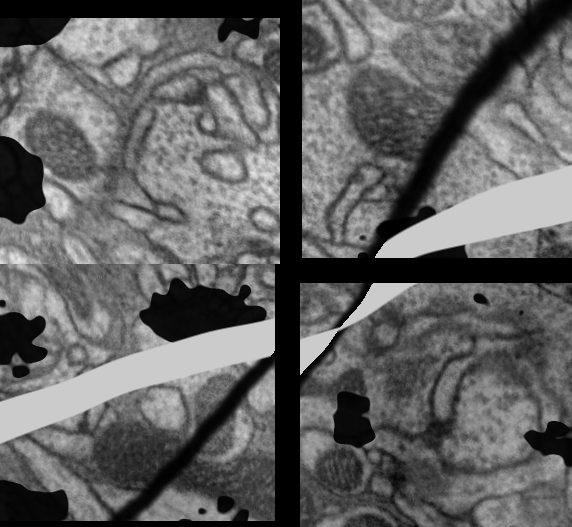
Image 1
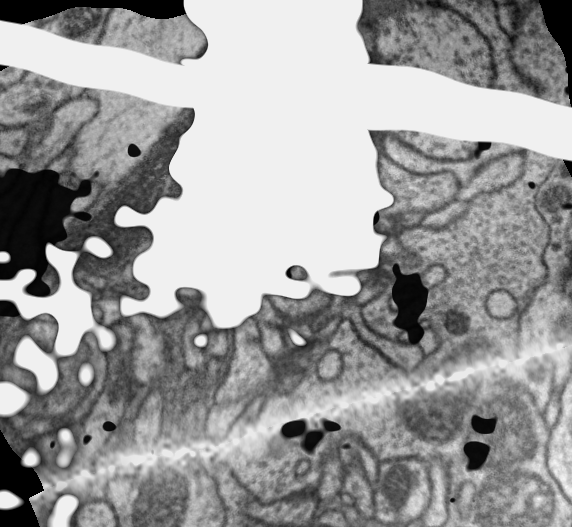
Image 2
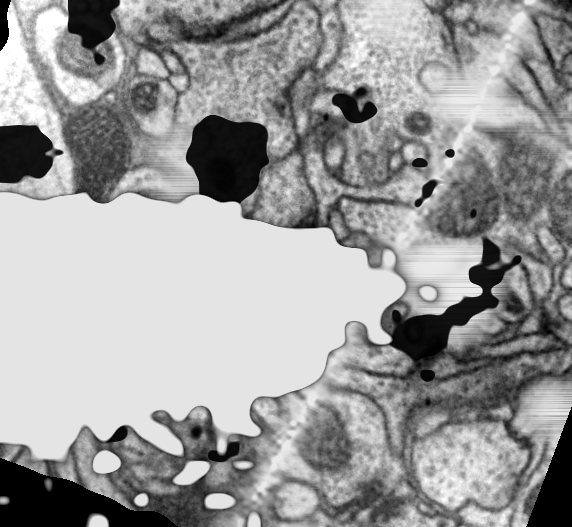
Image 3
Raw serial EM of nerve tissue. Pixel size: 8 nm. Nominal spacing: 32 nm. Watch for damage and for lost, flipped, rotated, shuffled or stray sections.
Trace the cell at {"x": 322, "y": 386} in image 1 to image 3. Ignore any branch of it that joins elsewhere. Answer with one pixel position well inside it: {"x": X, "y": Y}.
{"x": 239, "y": 93}

